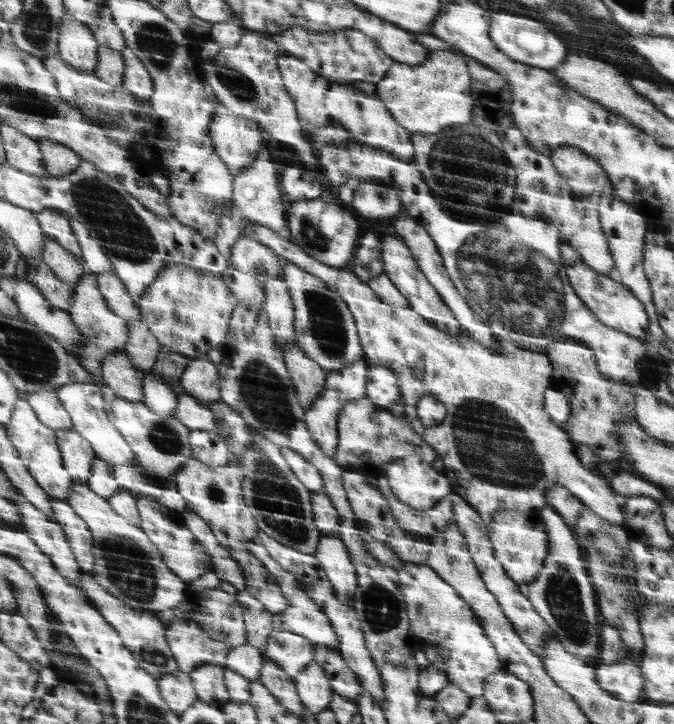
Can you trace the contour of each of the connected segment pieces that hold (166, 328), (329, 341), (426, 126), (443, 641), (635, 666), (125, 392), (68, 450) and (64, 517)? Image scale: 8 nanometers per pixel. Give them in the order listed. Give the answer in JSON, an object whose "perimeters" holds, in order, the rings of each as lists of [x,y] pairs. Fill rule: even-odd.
{"perimeters":[[[[172,263],[164,272],[160,272],[151,286],[143,292],[137,304],[140,310],[143,310],[142,320],[151,329],[159,343],[193,360],[207,357],[207,352],[212,348],[220,349],[224,346],[230,330],[230,320],[234,314],[232,310],[238,306],[239,302],[221,278],[196,272],[195,269],[180,263]]],[[[287,263],[283,276],[295,308],[296,342],[305,355],[327,372],[342,371],[352,363],[364,360],[366,353],[359,340],[355,316],[347,308],[347,301],[319,277],[299,265]]],[[[431,51],[429,57],[418,65],[394,62],[387,75],[375,85],[376,96],[386,104],[395,120],[410,132],[434,134],[448,127],[463,125],[474,120],[472,112],[478,103],[478,97],[472,88],[471,73],[467,61],[452,51]]],[[[403,563],[398,573],[411,632],[420,640],[430,665],[440,668],[450,684],[458,686],[471,698],[483,697],[486,678],[501,670],[502,662],[471,605],[428,565]]],[[[627,658],[615,665],[595,666],[596,681],[600,688],[608,692],[610,696],[618,698],[626,703],[642,701],[644,678],[640,672],[640,663]]],[[[116,348],[101,363],[103,382],[120,398],[141,402],[143,379],[124,348]]],[[[73,428],[57,430],[62,450],[64,468],[75,482],[86,483],[90,476],[93,460],[96,458],[90,443]]],[[[53,498],[53,507],[59,525],[62,526],[67,536],[68,546],[72,548],[75,560],[80,562],[81,572],[88,572],[93,576],[94,555],[92,554],[92,535],[88,525],[67,501]]]]}

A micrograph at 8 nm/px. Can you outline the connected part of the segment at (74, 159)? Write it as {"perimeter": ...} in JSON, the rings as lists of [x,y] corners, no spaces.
{"perimeter":[[[40,139],[44,158],[50,174],[54,177],[66,177],[79,168],[82,158],[74,149],[60,144],[59,140]]]}

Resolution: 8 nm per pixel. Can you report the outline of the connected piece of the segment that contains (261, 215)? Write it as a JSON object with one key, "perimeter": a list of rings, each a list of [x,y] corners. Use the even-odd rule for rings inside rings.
{"perimeter":[[[259,148],[258,159],[256,164],[251,164],[252,168],[246,168],[244,172],[235,176],[235,192],[233,200],[235,200],[236,214],[245,220],[253,221],[262,226],[273,229],[279,233],[286,226],[286,216],[284,216],[284,206],[282,204],[283,190],[278,188],[278,178],[276,172],[278,168],[274,166],[274,161],[270,160],[270,154],[265,148]]]}

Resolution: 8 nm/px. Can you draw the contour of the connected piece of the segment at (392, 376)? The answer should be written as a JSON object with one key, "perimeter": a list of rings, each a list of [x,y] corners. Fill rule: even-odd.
{"perimeter":[[[372,365],[367,382],[367,399],[380,407],[389,408],[401,397],[398,374],[391,368]]]}

